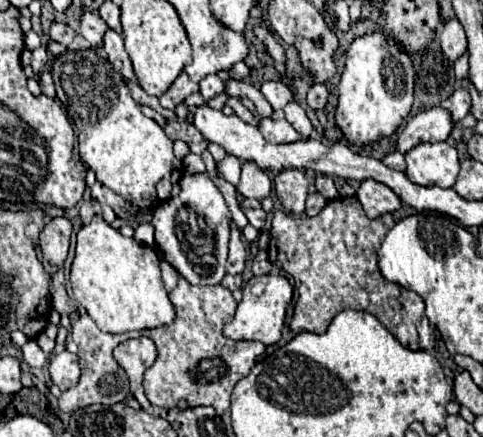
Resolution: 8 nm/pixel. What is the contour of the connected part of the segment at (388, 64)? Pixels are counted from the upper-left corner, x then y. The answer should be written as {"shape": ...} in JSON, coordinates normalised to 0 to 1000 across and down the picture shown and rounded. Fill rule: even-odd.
{"shape":[[[791,73],[754,78],[729,96],[716,124],[716,156],[700,192],[696,288],[708,297],[712,316],[737,334],[758,334],[791,311],[807,311],[849,261],[853,211],[857,160],[832,105]]]}

